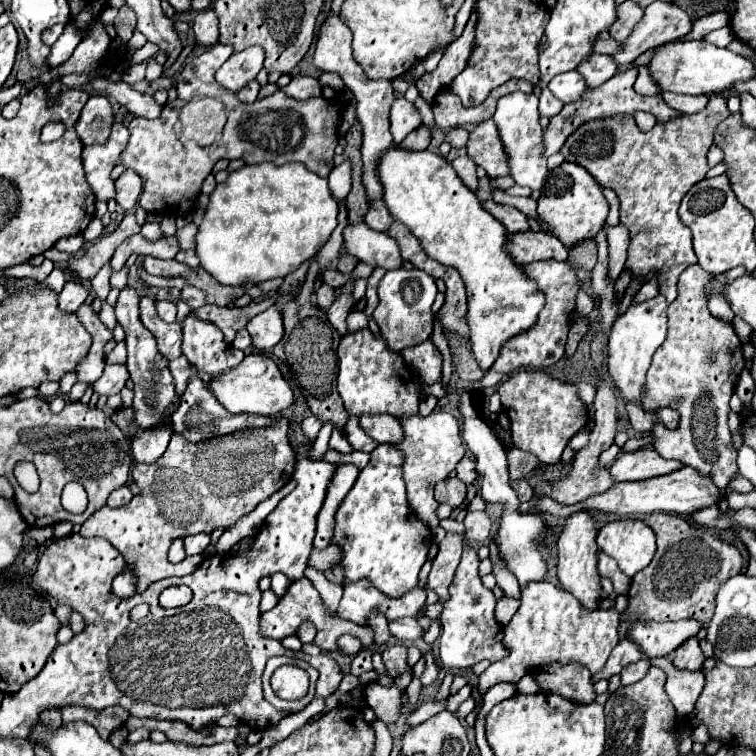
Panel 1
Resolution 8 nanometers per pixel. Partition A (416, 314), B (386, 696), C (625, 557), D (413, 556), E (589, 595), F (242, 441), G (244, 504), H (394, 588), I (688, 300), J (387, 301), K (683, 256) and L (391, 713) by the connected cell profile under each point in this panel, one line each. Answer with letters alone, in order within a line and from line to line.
A J
B L
C
D H
E
F G
I
K

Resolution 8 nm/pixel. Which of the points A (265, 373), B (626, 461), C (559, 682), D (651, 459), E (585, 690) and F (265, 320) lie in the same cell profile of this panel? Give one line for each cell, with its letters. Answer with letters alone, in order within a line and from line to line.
A
B D
C E
F

